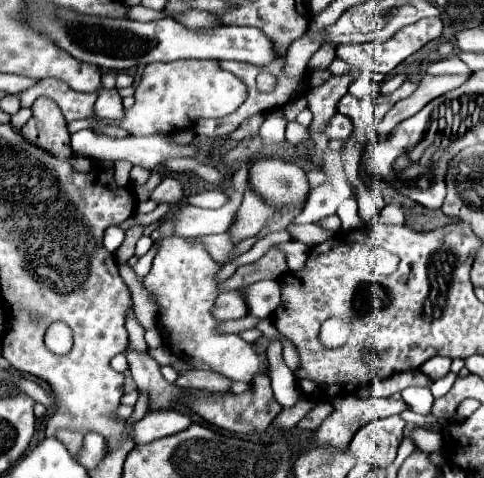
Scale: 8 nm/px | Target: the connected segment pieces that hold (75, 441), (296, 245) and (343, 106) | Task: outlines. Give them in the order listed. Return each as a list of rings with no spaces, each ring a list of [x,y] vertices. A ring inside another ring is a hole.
[[[63,430],[63,432],[57,434],[57,438],[65,444],[65,448],[69,450],[69,454],[71,454],[75,460],[79,460],[79,452],[81,452],[81,444],[83,444],[83,434],[75,434],[75,432]]]
[[[283,242],[283,244],[275,244],[277,250],[285,252],[288,270],[295,272],[295,270],[301,270],[301,266],[305,264],[305,258],[307,258],[307,252],[309,248],[301,242]]]
[[[345,94],[343,100],[337,104],[337,110],[339,110],[341,114],[347,114],[357,126],[361,124],[361,120],[359,120],[359,112],[361,112],[361,108],[359,108],[359,100],[357,100],[355,96]]]

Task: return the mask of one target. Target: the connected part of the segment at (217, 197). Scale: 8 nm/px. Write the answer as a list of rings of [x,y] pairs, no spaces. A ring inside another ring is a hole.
[[[219,190],[201,192],[201,194],[195,194],[195,196],[189,196],[189,204],[201,206],[201,208],[221,208],[227,202],[229,202],[229,198],[223,192],[219,192]]]

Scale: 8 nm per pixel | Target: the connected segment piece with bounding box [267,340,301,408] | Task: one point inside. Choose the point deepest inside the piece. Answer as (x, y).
(287, 393)

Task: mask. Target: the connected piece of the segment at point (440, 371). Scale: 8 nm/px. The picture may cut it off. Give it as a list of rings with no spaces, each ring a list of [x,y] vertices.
[[[435,356],[435,358],[425,362],[425,366],[421,366],[419,370],[423,370],[429,378],[437,380],[449,372],[449,366],[451,366],[451,360],[447,356]]]

